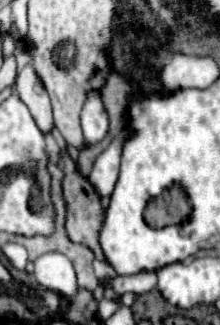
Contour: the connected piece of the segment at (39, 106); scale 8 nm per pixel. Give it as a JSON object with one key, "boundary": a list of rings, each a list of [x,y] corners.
{"boundary":[[[26,65],[16,79],[16,93],[18,97],[26,103],[30,109],[38,129],[42,133],[52,133],[54,123],[52,123],[52,107],[50,107],[50,97],[46,89],[42,89],[42,81],[38,81],[38,75],[34,73],[32,65]]]}

